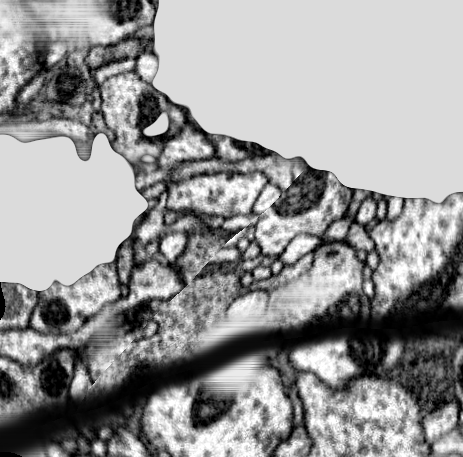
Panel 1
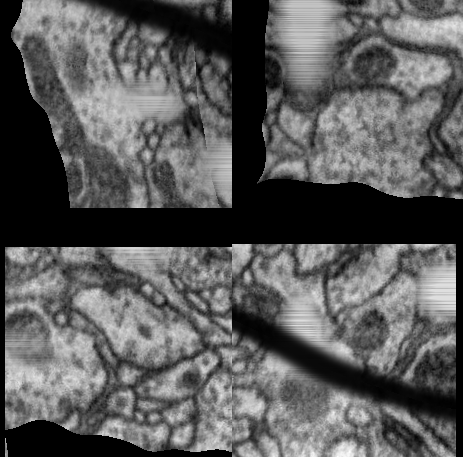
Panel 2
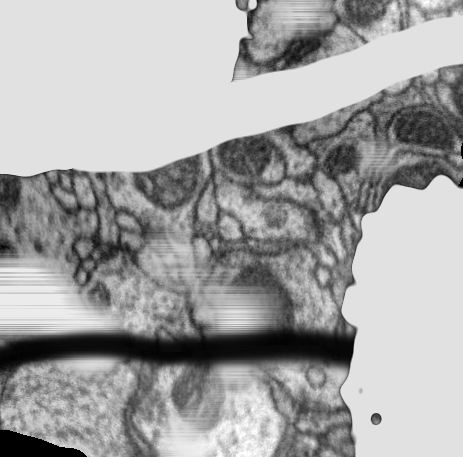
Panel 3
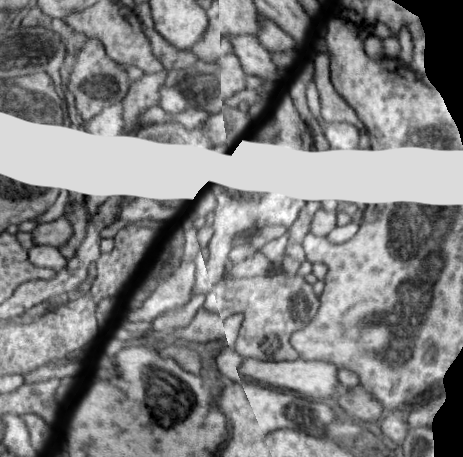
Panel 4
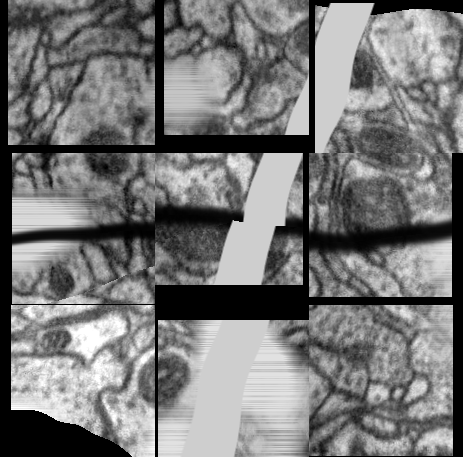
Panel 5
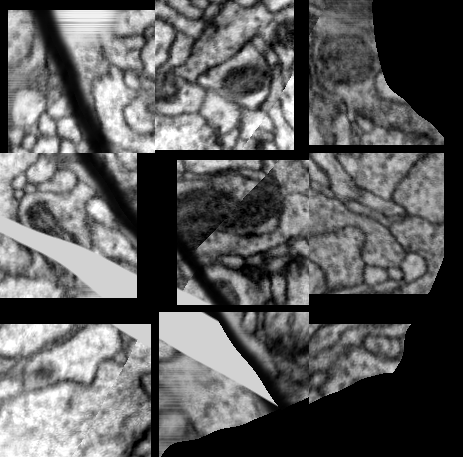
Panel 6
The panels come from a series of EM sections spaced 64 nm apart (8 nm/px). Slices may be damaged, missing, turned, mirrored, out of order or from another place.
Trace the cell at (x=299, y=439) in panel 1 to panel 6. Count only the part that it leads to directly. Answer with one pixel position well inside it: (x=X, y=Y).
(x=171, y=424)

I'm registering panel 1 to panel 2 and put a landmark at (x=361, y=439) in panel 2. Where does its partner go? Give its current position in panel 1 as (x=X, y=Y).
(x=135, y=351)

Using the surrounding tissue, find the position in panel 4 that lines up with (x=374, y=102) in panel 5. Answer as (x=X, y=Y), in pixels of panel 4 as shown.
(x=52, y=6)

